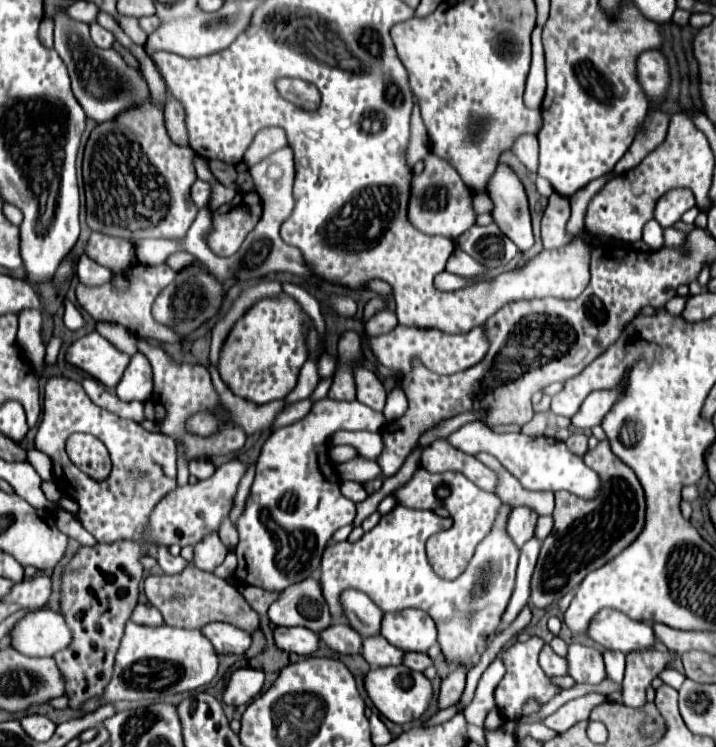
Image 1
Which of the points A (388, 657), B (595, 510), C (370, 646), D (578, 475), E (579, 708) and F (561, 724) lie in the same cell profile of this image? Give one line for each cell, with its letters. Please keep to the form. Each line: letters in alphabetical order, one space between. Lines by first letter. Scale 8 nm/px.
A C
B
D
E F

